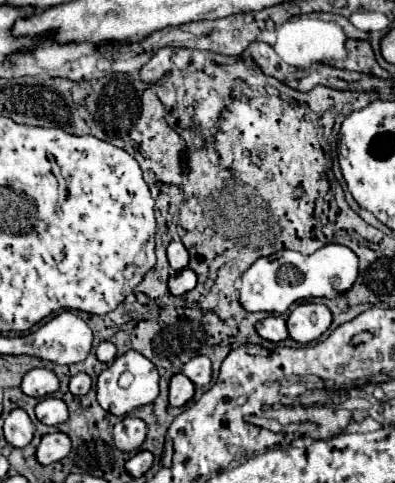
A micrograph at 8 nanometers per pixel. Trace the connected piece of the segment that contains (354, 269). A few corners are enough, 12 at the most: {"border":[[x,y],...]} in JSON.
{"border":[[331,243],[283,249],[245,273],[247,311],[285,313],[295,301],[337,299],[359,257]]}

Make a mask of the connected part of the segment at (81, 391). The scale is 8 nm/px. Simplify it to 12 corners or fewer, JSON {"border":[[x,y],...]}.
{"border":[[87,373],[71,377],[69,389],[83,397],[91,389]]}

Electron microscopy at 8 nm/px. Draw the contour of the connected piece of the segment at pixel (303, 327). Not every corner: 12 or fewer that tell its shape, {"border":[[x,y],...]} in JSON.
{"border":[[299,303],[287,317],[297,343],[319,339],[331,325],[321,303]]}

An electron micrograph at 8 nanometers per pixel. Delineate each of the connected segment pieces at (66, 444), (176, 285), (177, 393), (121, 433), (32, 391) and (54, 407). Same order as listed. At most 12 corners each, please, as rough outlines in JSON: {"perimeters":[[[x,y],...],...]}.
{"perimeters":[[[57,431],[43,435],[37,461],[49,465],[71,451],[71,439]],[[187,267],[173,271],[169,291],[177,297],[195,289],[197,275]],[[185,375],[169,383],[169,403],[183,407],[193,399],[193,383]],[[125,417],[113,429],[115,445],[125,453],[145,441],[147,425]],[[31,369],[21,389],[29,397],[45,397],[59,389],[51,369]],[[47,397],[35,407],[45,425],[61,425],[69,419],[63,399]]]}

